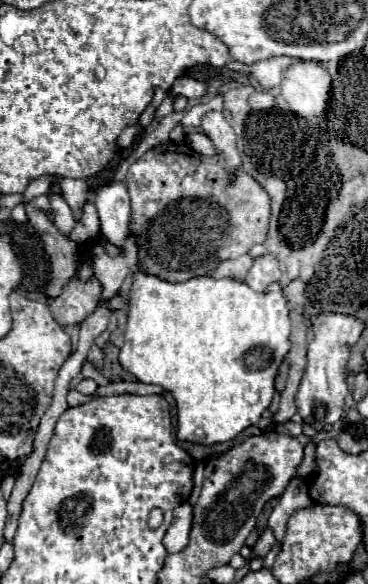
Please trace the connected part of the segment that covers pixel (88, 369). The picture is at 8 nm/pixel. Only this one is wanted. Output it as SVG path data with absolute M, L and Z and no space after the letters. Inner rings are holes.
M86 362L86 364L82 366L82 376L84 376L84 378L92 378L98 386L106 386L106 384L108 384L108 380L106 380L90 362Z

